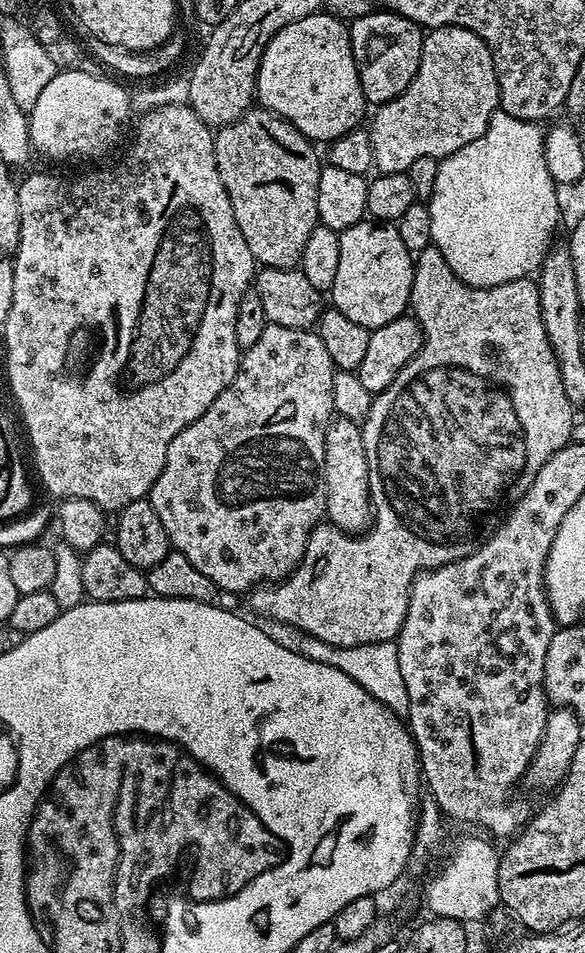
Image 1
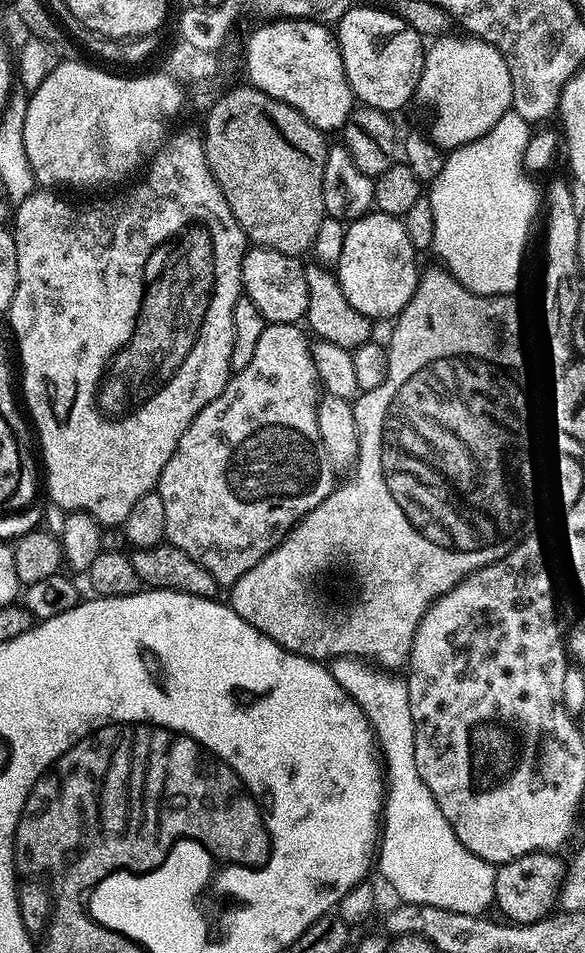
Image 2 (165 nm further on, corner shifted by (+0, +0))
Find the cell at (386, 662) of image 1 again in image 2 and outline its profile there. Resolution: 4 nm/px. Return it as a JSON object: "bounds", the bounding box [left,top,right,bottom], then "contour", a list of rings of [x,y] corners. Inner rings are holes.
{"bounds":[330,656,496,917],"contour":[[[337,656],[330,671],[342,690],[364,712],[386,769],[386,795],[382,803],[382,831],[378,836],[378,868],[384,880],[405,904],[438,906],[458,914],[479,917],[493,907],[496,868],[478,858],[454,834],[450,822],[438,810],[434,794],[422,782],[414,766],[414,718],[410,718],[410,694],[399,675],[374,674],[363,661]]]}

